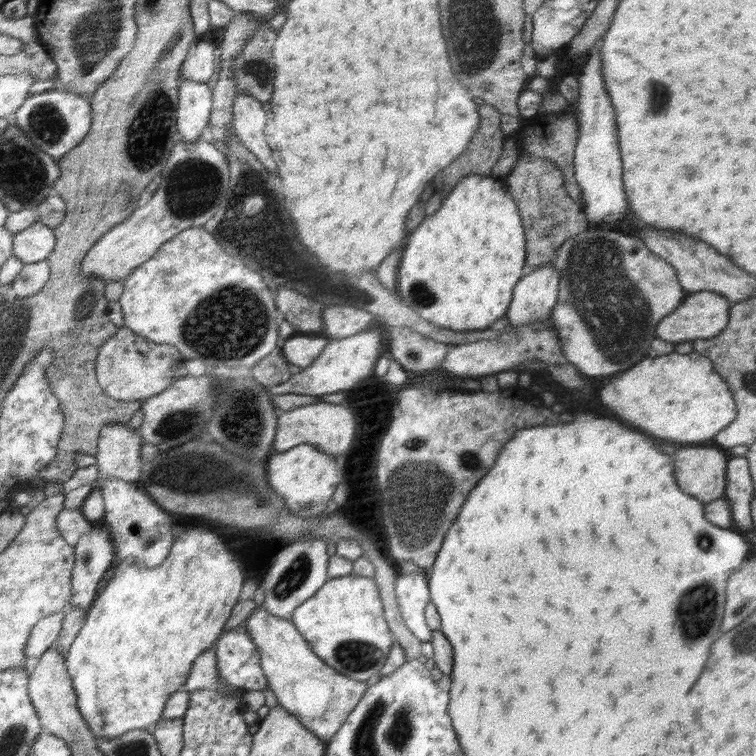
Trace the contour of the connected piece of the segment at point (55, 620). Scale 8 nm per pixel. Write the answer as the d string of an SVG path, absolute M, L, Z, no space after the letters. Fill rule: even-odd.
M65 610L56 612L43 618L30 632L26 649L23 651L30 658L38 660L58 640L60 629L63 628Z

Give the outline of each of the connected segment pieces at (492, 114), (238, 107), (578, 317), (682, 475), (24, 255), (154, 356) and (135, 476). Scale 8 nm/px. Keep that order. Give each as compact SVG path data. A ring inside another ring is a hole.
M489 104L478 105L478 114L480 117L480 124L473 134L471 141L468 142L468 146L460 153L445 169L440 170L431 181L434 186L434 194L430 194L428 202L426 202L426 216L434 214L440 205L443 203L444 198L452 192L452 188L456 186L456 183L467 174L474 173L479 175L488 176L492 172L492 167L499 160L499 157L503 151L503 143L506 138L504 133L500 129L500 117L501 113L498 112L493 106Z
M238 92L233 102L232 130L241 140L240 143L258 156L268 172L276 175L277 162L265 137L264 122L266 112L262 110L261 102L246 93Z
M590 227L571 236L560 245L551 263L559 274L559 295L551 322L557 328L567 362L593 378L619 375L646 358L652 340L657 338L658 322L676 310L688 295L669 262L648 250L642 239L612 228Z
M691 446L672 454L677 485L704 504L724 498L727 461L720 447Z
M40 221L15 234L13 254L24 265L43 261L53 252L57 240L55 231Z
M123 326L99 350L96 374L99 376L100 386L109 395L112 395L112 398L120 401L144 402L146 399L160 394L175 380L188 375L186 362L188 359L174 346L156 344Z
M108 424L104 426L100 434L98 452L95 454L95 463L98 465L98 480L123 480L126 482L136 482L142 477L144 462L142 460L141 447L144 444L137 430L129 430L128 426L120 424Z

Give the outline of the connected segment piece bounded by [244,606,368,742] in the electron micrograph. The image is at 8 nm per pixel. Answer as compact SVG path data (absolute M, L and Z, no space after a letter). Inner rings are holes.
M259 606L244 625L259 650L263 674L269 689L276 695L277 704L282 705L321 741L329 741L361 701L368 687L366 683L346 678L328 666L311 649L291 620L278 618Z

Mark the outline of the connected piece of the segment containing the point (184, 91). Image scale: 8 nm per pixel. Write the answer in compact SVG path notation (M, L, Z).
M180 78L177 91L177 129L182 141L191 143L201 136L202 130L209 124L213 90L207 83Z

